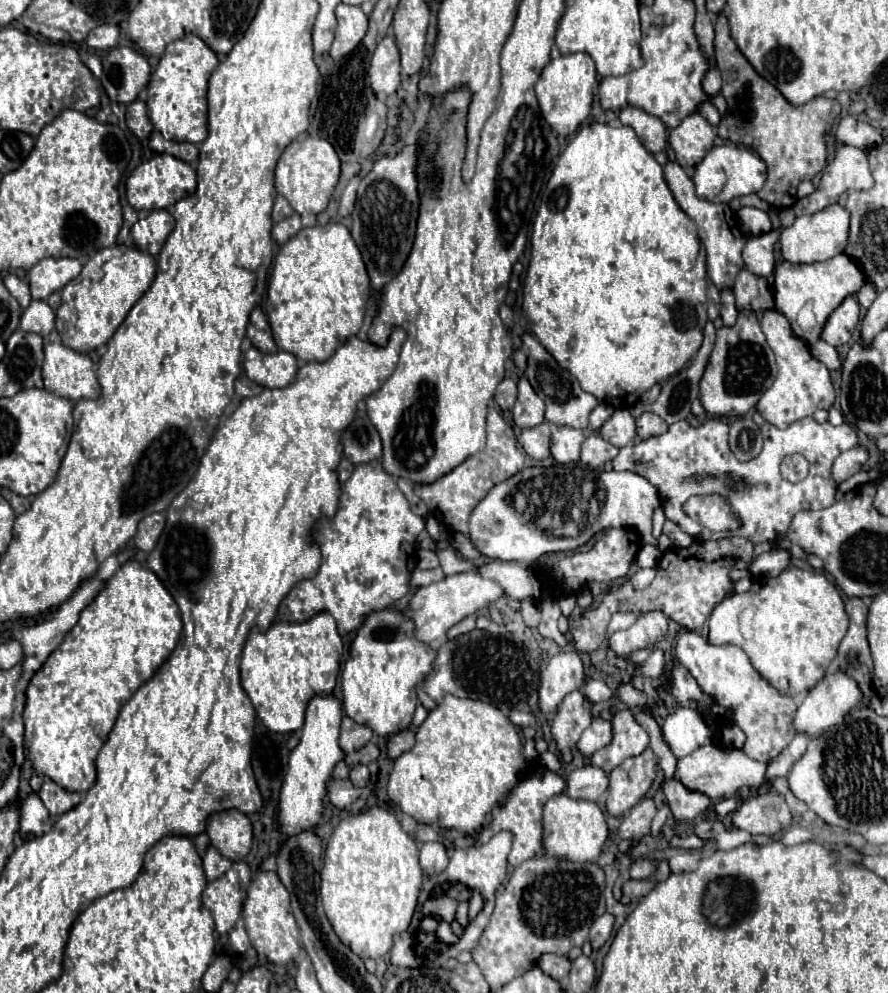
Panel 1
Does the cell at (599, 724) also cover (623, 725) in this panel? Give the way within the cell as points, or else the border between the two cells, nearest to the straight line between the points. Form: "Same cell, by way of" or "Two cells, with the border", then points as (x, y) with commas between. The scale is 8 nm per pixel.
Two cells, with the border (585, 760), (590, 758), (596, 751), (610, 745), (613, 739), (612, 720)

